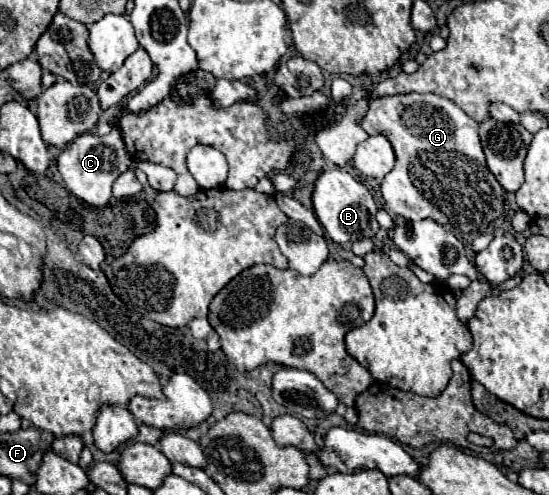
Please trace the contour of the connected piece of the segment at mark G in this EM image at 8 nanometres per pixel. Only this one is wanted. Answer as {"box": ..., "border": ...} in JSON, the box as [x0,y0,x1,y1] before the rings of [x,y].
{"box":[360,93,504,235],"border":[[[402,93],[388,97],[370,97],[368,111],[360,121],[368,135],[382,133],[394,147],[396,165],[384,177],[380,191],[388,209],[410,221],[432,219],[450,233],[476,235],[482,233],[504,211],[504,189],[492,177],[484,161],[484,151],[478,139],[478,123],[470,119],[456,103],[432,93]]]}

